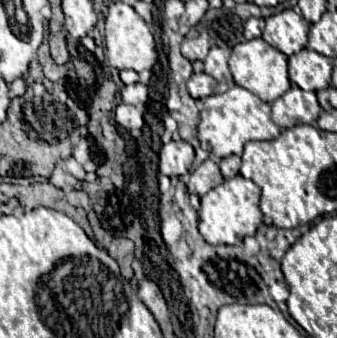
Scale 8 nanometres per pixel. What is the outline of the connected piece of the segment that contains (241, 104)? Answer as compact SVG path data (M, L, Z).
M233 86L223 94L207 96L203 100L203 110L199 116L201 122L197 126L197 138L201 142L201 148L219 158L241 154L245 142L249 140L273 140L281 134L281 130L271 120L271 106L241 86Z

